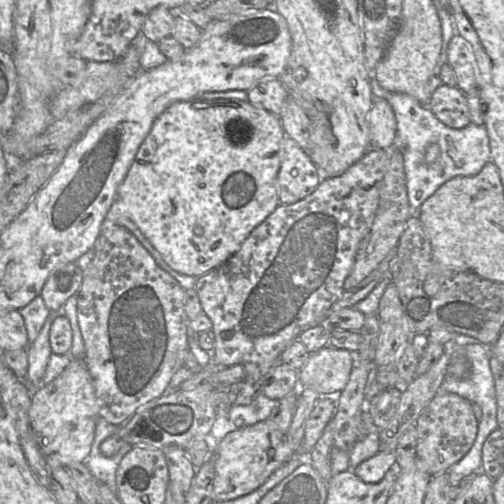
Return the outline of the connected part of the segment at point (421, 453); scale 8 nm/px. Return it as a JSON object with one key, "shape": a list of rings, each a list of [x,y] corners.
{"shape":[[[437,393],[415,422],[417,445],[415,465],[430,475],[447,472],[471,449],[478,431],[472,403],[455,393]]]}

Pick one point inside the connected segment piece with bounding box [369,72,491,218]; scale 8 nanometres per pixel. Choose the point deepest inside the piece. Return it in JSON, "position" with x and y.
{"position":[463,152]}

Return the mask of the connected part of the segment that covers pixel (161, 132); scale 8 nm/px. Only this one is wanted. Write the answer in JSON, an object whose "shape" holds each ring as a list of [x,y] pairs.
{"shape":[[[248,101],[175,102],[153,122],[118,187],[117,199],[170,268],[200,277],[236,254],[252,230],[279,205],[276,178],[284,136],[279,116]]]}

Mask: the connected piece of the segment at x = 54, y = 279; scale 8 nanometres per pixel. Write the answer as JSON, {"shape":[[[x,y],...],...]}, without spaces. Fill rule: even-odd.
{"shape":[[[76,262],[57,266],[48,276],[40,293],[50,312],[57,311],[69,297],[77,294],[82,280],[83,271]]]}

